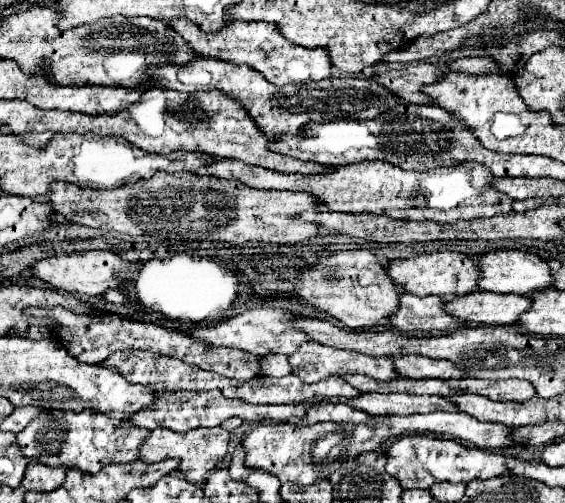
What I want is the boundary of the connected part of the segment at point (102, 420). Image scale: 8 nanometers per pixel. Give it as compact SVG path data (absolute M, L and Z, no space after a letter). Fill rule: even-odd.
M43 411L37 419L33 419L19 435L17 445L23 457L35 461L51 461L55 457L55 467L75 467L83 473L99 473L105 465L111 463L131 463L137 461L139 445L151 433L131 425L127 419L111 419L99 411ZM51 449L61 449L59 455L51 453Z

